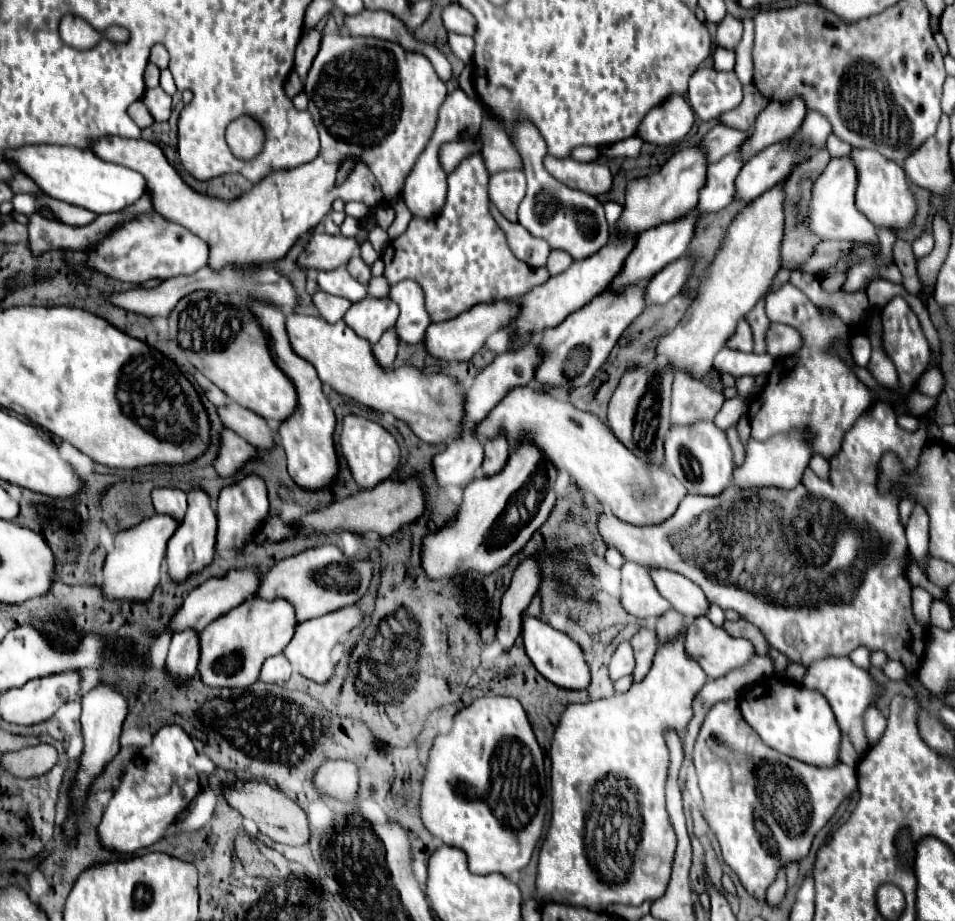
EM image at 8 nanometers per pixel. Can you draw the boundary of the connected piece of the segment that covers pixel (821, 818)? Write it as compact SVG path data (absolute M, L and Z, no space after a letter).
M736 701L716 703L708 711L694 745L694 767L704 797L706 821L720 841L724 861L740 877L748 893L758 899L766 895L766 889L774 881L778 867L788 865L790 861L800 861L808 855L814 835L836 813L838 805L858 789L856 769L850 769L842 763L834 767L814 767L776 753L764 745L758 733L754 733L754 729L742 721Z

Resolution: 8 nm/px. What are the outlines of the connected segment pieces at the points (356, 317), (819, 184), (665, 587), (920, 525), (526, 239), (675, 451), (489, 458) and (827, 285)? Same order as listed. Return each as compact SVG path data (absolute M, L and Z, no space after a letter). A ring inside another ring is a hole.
M366 297L358 305L352 305L342 321L362 339L368 343L378 343L382 333L390 327L394 327L394 321L398 317L398 307L384 299Z
M850 157L832 159L824 173L818 177L812 189L812 205L810 205L810 225L816 235L822 239L836 239L836 241L874 241L877 252L880 250L876 229L870 227L870 221L856 211L854 193L858 185L858 173Z
M648 569L648 573L650 573L656 589L660 591L660 595L666 597L670 601L670 605L686 617L688 623L694 617L706 615L706 611L708 611L706 595L690 579L680 577L678 573L666 571L666 569Z
M916 505L908 525L906 525L906 539L910 555L916 559L916 563L922 563L922 559L928 553L928 513L922 505Z
M490 203L490 212L496 223L502 227L502 231L506 233L510 249L512 249L512 253L520 261L528 263L530 267L542 267L542 265L546 265L546 259L550 255L550 247L542 239L532 237L520 223L506 221L492 203Z
M712 421L702 425L690 425L686 429L670 429L664 443L666 465L678 477L678 481L694 495L718 495L732 481L732 451L726 433L720 431Z
M500 433L494 439L486 439L486 443L484 443L484 463L482 463L484 475L488 475L488 477L496 475L506 465L508 453L510 453L510 445L508 445L508 439L506 439L504 433Z
M838 273L838 275L832 275L832 277L828 277L828 279L824 279L822 281L822 287L826 289L826 291L838 291L842 285L844 285L844 281L846 281L846 273Z

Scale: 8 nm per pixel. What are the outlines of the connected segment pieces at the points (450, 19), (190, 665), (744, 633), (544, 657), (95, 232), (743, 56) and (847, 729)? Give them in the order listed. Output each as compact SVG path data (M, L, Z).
M458 3L448 5L442 13L444 27L450 33L460 33L460 35L474 35L474 17L470 11L462 9Z
M184 629L172 635L170 651L166 659L166 667L172 673L172 677L178 679L190 679L196 673L200 659L200 637L194 629Z
M744 619L724 621L722 627L724 627L724 631L726 631L728 635L732 635L732 637L746 637L746 639L754 645L756 655L766 655L766 651L768 651L766 639L764 639L762 633L760 633L754 625L750 625L748 621L744 621Z
M530 615L524 617L522 631L524 631L526 653L542 677L546 677L550 683L562 689L586 689L590 685L590 671L584 653L576 641L572 641L568 635L552 629L544 621Z
M144 193L140 197L138 203L134 203L132 207L120 211L120 213L112 213L112 215L98 215L90 225L86 227L70 227L70 225L62 225L58 221L52 221L52 219L46 219L42 215L32 215L30 217L30 223L28 223L28 235L30 235L30 247L32 251L50 251L50 249L70 249L70 251L86 251L90 249L92 245L96 245L100 241L102 235L106 235L108 231L112 231L114 227L118 227L122 221L134 217L136 213L152 213L152 205L150 205L150 197L148 193Z
M744 19L744 35L738 43L736 53L736 67L734 73L746 85L752 83L752 45L754 45L754 23L752 19Z
M826 657L820 661L812 661L806 667L802 685L822 691L822 695L830 701L830 707L838 719L840 729L844 733L848 733L854 749L860 753L860 757L864 757L864 753L868 751L868 745L866 745L866 737L864 737L864 719L862 717L864 717L864 711L870 707L870 703L876 701L876 693L878 693L878 687L874 683L874 679L870 677L870 673L856 667L848 657Z

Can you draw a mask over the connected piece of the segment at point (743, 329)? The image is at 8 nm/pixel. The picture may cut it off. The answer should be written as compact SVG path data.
M738 321L734 335L726 341L728 349L736 349L736 351L744 351L750 353L752 351L752 333L750 333L750 325L746 325L746 321Z

